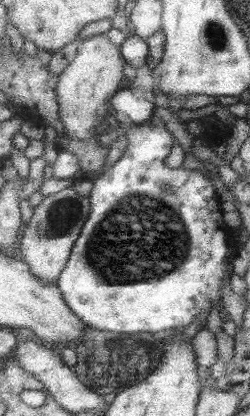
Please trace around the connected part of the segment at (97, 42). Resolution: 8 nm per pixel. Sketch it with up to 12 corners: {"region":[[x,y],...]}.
{"region":[[105,33],[81,44],[59,76],[60,121],[86,140],[125,79]]}

